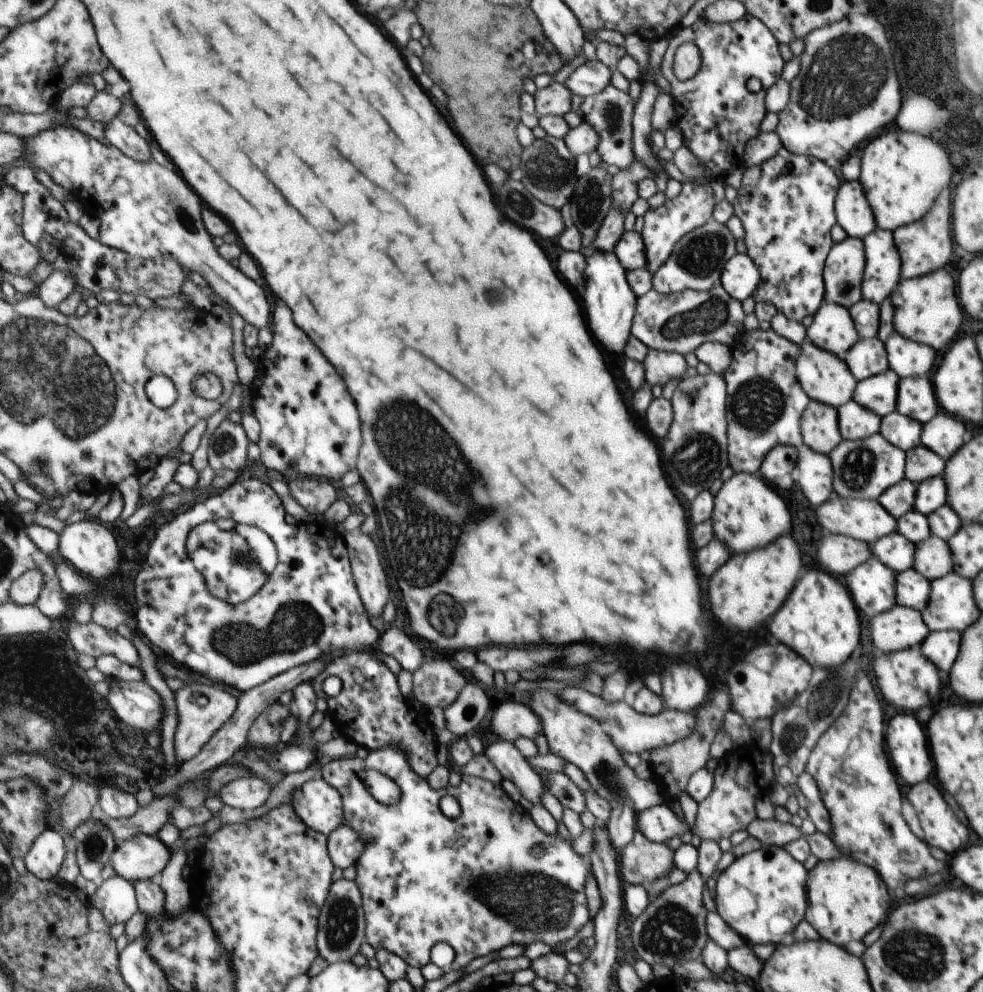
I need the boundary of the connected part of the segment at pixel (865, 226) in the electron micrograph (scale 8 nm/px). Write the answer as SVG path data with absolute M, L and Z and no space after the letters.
M845 181L835 196L835 220L847 237L862 239L876 230L873 213L869 208L860 181Z

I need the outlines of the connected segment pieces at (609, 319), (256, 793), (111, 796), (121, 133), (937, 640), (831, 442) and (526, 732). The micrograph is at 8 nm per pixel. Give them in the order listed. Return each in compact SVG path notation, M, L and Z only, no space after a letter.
M593 250L585 260L585 268L581 270L584 276L584 291L580 295L582 308L585 309L588 324L591 324L593 336L597 336L597 342L621 356L631 336L637 296L628 284L627 271L613 251L606 253Z
M258 777L239 778L222 788L221 798L231 808L255 810L269 800L271 790L272 786Z
M111 782L100 790L98 804L108 816L115 819L131 818L140 808L133 794L116 788Z
M119 116L105 123L105 141L138 162L149 162L153 158L149 146L151 142L139 136L139 132L133 126L125 124Z
M936 631L931 632L919 648L937 669L948 673L957 657L959 646L960 634L956 631Z
M813 401L809 412L801 416L801 432L805 432L805 446L816 453L827 455L842 439L839 434L836 409Z
M505 702L497 705L491 716L491 732L500 741L513 743L519 737L532 741L535 736L543 735L541 718L526 704L517 702Z

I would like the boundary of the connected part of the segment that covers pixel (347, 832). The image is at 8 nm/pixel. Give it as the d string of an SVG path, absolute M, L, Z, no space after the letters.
M343 824L328 838L329 856L332 857L335 868L344 870L357 865L357 858L365 848L365 842L357 836L357 830Z

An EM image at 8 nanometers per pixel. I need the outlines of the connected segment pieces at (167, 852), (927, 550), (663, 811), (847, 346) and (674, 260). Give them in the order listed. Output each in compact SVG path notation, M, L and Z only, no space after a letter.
M141 834L118 844L111 858L111 868L132 883L139 880L158 880L171 862L171 847L157 835Z
M930 534L927 539L915 545L912 568L927 581L940 579L952 571L951 548L948 543Z
M667 804L656 805L637 813L635 825L636 830L653 843L665 843L688 830L684 820L680 820Z
M825 301L806 328L806 339L843 360L858 341L857 333L848 309Z
M712 218L705 224L681 236L673 246L669 258L652 276L652 289L662 295L671 295L691 289L706 291L720 282L723 265L736 253L736 242L725 225Z

